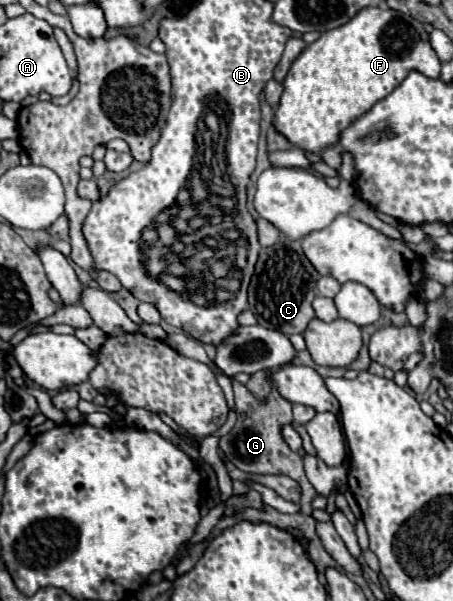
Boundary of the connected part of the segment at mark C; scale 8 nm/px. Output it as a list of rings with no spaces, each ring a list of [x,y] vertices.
[[[281,239],[275,245],[261,249],[259,253],[259,261],[255,265],[255,273],[249,285],[249,311],[265,329],[275,329],[285,335],[303,333],[309,321],[315,317],[311,301],[315,297],[315,285],[319,277],[321,275],[303,253],[301,241]]]

